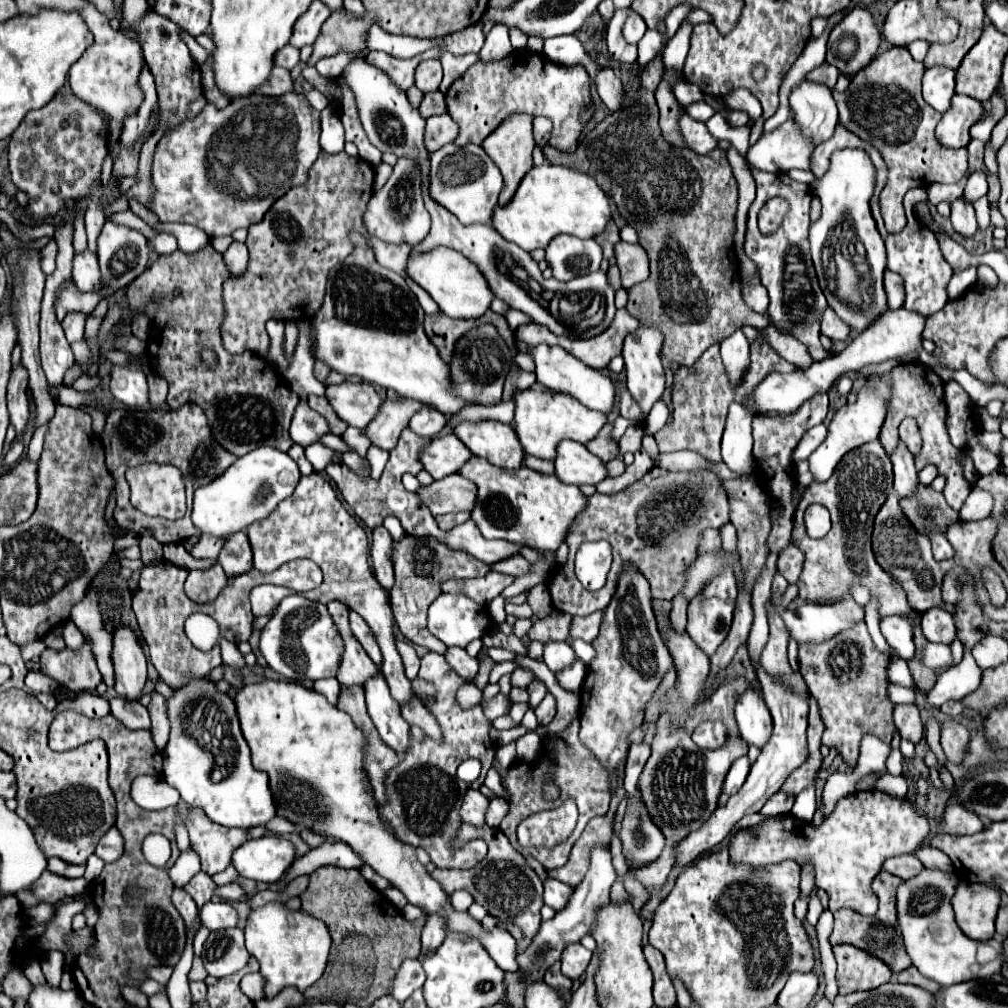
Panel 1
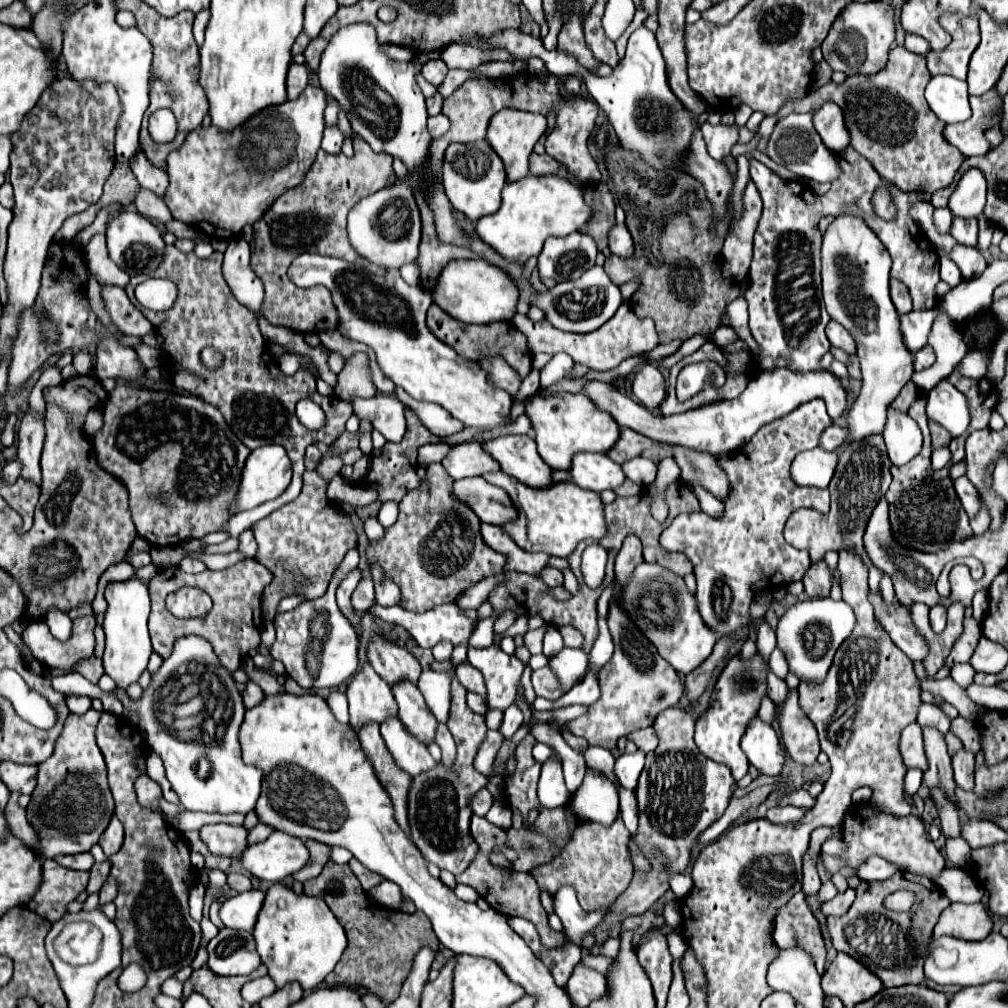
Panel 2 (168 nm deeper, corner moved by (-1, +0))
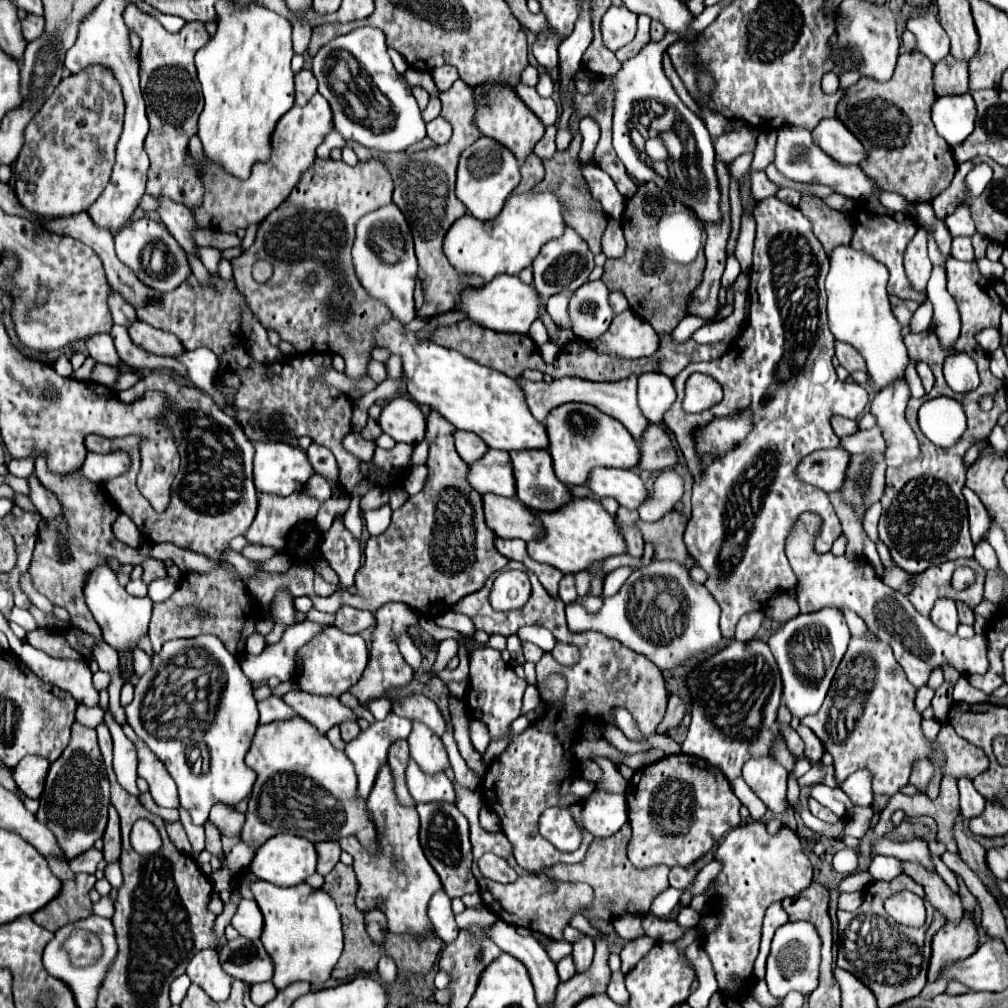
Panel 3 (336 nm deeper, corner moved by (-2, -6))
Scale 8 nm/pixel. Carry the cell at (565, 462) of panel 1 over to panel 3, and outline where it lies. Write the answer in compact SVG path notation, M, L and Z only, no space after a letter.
M593 469L589 475L589 487L595 497L613 497L619 505L635 511L645 503L649 491L637 471L625 469Z

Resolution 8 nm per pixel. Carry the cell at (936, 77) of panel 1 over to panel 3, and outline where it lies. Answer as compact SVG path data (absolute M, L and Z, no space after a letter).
M967 93L963 97L939 97L933 105L933 123L937 133L951 145L961 145L975 129L975 101Z

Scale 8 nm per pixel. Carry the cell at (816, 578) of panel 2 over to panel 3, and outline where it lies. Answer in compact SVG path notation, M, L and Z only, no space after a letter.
M801 513L795 521L789 537L787 537L787 559L797 575L797 603L801 613L813 613L825 607L835 607L839 611L851 609L857 613L869 627L869 631L883 643L893 649L897 663L903 667L907 679L915 687L923 687L929 679L929 673L939 665L951 665L961 675L985 673L987 663L987 641L983 635L975 635L971 639L959 639L957 635L949 635L933 625L931 619L919 615L911 601L885 585L877 575L873 565L865 557L849 559L845 555L825 553L819 555L813 549L813 543L821 529L821 517L817 513Z

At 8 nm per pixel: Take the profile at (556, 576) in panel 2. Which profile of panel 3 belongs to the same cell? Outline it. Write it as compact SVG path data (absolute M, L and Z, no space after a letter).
M565 575L561 579L559 597L563 599L563 603L575 603L577 601L577 589L575 589L575 577L573 575Z

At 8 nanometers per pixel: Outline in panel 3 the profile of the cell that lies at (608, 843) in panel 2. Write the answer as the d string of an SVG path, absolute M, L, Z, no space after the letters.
M625 823L611 837L605 837L605 839L595 837L581 863L577 863L577 865L555 865L555 867L551 867L543 873L557 879L557 881L571 881L571 883L591 885L593 891L595 891L595 897L593 897L593 905L589 909L589 915L609 917L609 919L617 919L625 913L645 915L645 913L649 913L649 907L651 907L653 899L669 887L669 883L667 883L669 867L655 865L655 867L649 867L649 869L637 869L635 865L631 865L631 861L627 859L629 837L631 837L631 829L629 829L629 823Z

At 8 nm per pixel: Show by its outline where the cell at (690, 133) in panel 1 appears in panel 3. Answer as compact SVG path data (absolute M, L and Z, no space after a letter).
M741 127L737 131L723 133L719 139L715 139L715 151L723 163L729 163L743 153L755 151L755 135L751 133L749 127Z

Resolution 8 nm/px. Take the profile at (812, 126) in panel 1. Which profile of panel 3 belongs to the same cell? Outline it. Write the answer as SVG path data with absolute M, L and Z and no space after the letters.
M823 119L813 129L815 145L843 165L859 165L867 155L861 141L837 119Z

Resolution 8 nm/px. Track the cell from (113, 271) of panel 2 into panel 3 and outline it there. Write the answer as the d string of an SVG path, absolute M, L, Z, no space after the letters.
M113 291L113 295L109 297L109 309L111 309L111 315L113 315L113 323L117 325L123 325L123 327L129 327L137 321L137 315L135 315L135 309L131 309L131 305L127 305L121 295L117 295Z

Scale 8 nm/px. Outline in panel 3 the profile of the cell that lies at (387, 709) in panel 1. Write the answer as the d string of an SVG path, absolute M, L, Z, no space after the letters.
M409 761L407 769L407 785L409 793L417 803L455 803L455 789L451 779L445 773L437 773L437 777L429 777Z

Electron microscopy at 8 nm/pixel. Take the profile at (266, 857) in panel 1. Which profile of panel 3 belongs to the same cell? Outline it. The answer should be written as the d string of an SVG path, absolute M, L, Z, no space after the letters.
M281 833L281 835L271 837L269 841L265 841L257 849L249 869L259 879L265 879L265 881L275 883L279 887L293 887L297 883L303 883L309 875L313 875L315 873L315 865L317 865L317 851L315 851L315 845L309 839Z

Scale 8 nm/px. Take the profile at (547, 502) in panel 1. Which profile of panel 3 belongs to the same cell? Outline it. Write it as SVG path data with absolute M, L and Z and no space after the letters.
M589 497L587 499L573 499L571 503L567 503L559 511L537 513L537 515L545 525L547 535L539 541L527 543L529 555L539 563L553 565L561 573L573 575L579 571L587 571L597 561L627 553L627 545L623 541L623 535L615 525L615 517L611 517L603 509L603 505L595 499L589 499Z

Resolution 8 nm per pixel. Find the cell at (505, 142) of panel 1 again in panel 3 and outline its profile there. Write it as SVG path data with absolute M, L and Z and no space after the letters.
M485 81L485 85L473 87L473 97L475 97L475 109L477 109L473 123L481 131L481 135L501 141L501 145L505 145L507 149L513 149L515 157L523 161L545 133L545 125L539 121L539 117L519 99L519 95L515 93L515 87L507 83Z

